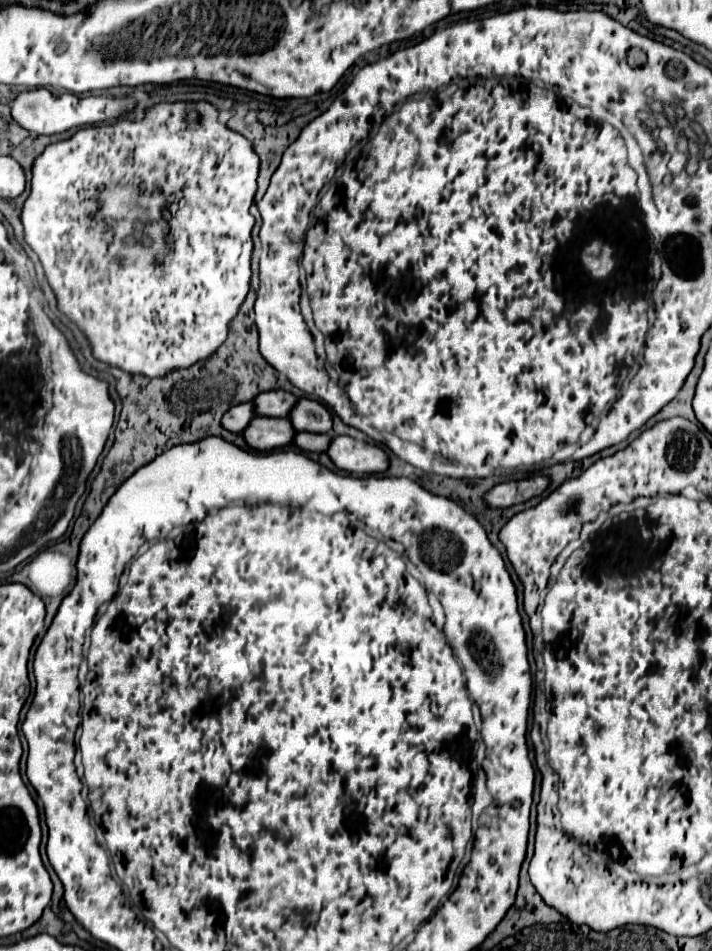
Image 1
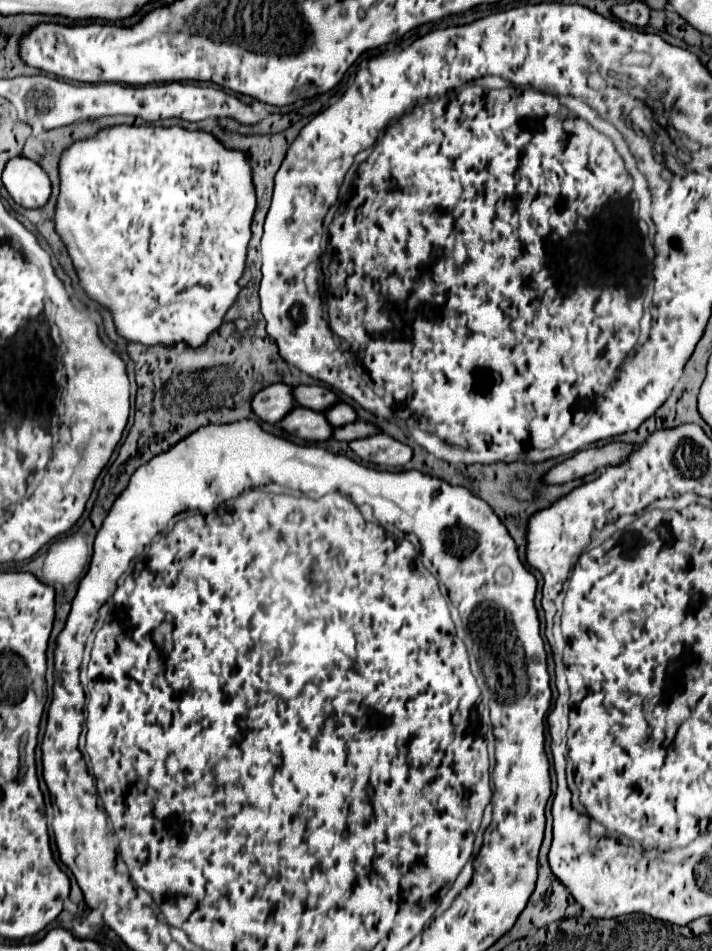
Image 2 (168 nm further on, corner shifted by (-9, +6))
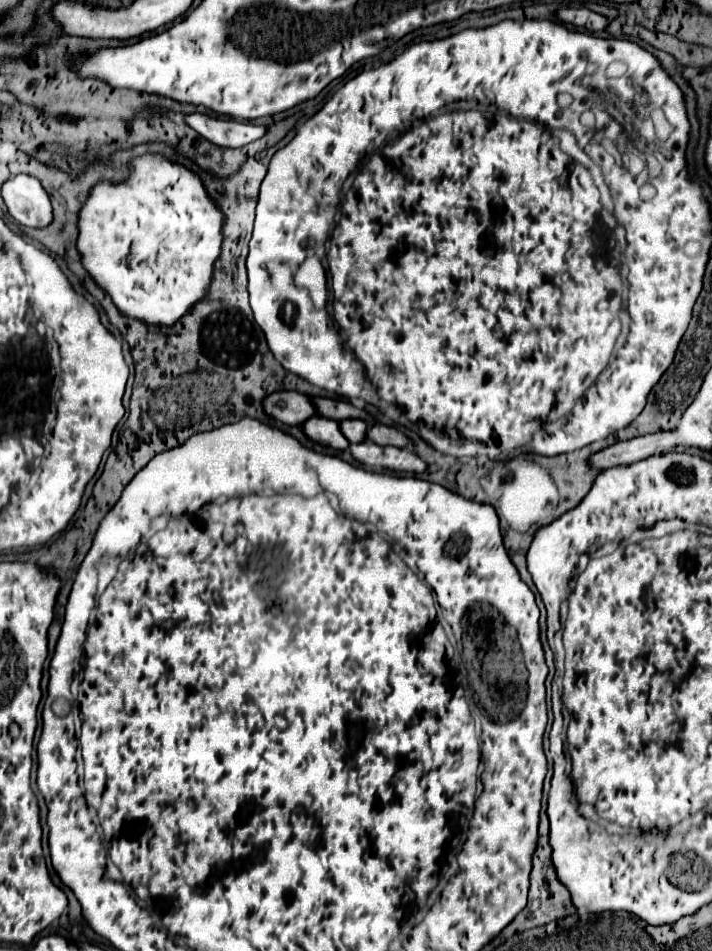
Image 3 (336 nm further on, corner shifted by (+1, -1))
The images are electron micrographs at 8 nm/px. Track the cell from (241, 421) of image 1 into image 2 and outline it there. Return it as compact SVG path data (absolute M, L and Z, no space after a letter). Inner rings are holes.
M271 384L269 388L263 388L253 398L253 410L255 414L265 422L281 422L283 416L287 416L295 408L293 400L293 388L287 384Z

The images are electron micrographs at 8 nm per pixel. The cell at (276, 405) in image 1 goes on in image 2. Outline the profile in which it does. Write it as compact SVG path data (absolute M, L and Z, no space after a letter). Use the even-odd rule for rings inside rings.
M297 386L295 402L303 408L325 412L329 406L335 406L335 402L339 402L339 398L327 386Z

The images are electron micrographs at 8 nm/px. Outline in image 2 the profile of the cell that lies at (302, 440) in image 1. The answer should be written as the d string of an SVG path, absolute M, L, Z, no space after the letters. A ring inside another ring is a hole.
M353 422L353 424L347 424L343 428L335 428L335 438L337 440L345 440L345 442L353 442L353 440L359 440L359 438L367 438L367 436L373 436L373 434L379 434L381 428L377 424L371 424L371 422Z

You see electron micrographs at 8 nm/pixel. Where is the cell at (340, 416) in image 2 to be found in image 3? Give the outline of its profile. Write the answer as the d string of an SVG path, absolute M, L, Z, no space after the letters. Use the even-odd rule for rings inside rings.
M343 419L339 421L339 429L347 437L349 443L359 443L365 439L367 423L363 419Z

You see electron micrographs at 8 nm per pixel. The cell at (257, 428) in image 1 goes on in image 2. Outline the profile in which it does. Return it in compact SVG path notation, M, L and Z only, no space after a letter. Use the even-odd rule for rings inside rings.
M297 406L295 412L283 418L281 426L295 434L297 438L311 440L311 442L323 442L333 438L333 426L327 422L323 412L315 412L303 406Z

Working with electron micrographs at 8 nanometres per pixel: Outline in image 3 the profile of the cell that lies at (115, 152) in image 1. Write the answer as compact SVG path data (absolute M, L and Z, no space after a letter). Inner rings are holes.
M147 153L133 159L127 167L125 179L99 179L85 195L77 211L77 251L87 275L111 297L121 315L143 321L147 327L173 327L209 295L227 215L217 205L217 199L207 193L199 173L177 161Z

